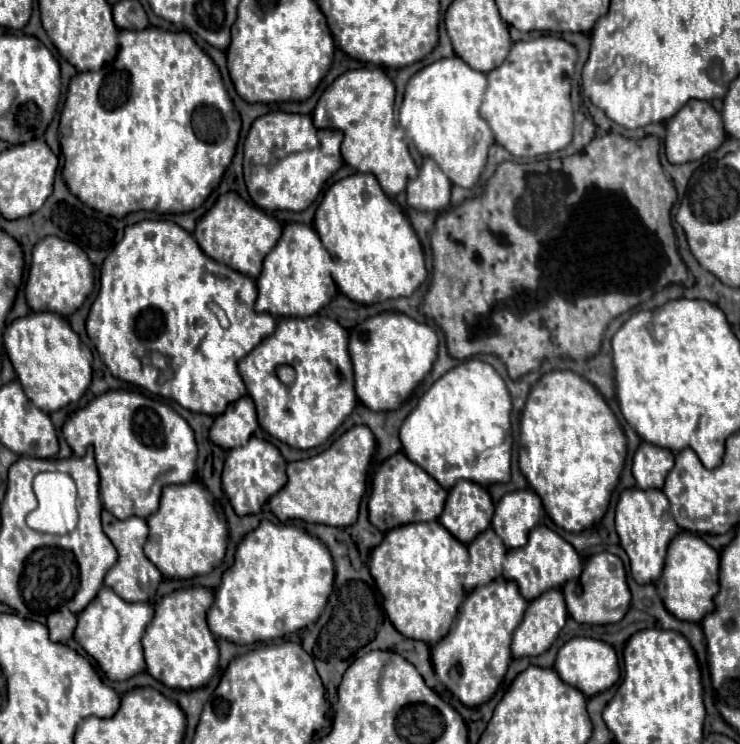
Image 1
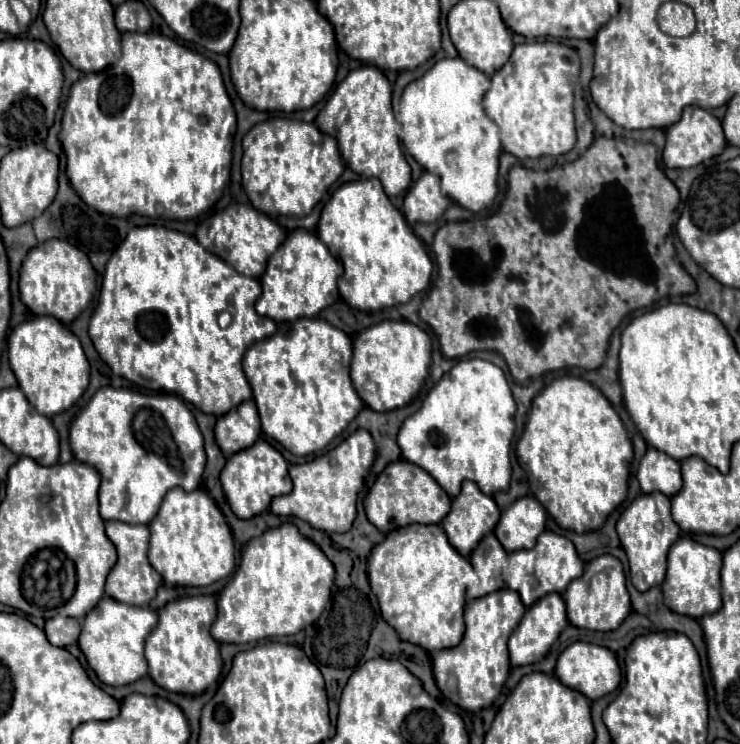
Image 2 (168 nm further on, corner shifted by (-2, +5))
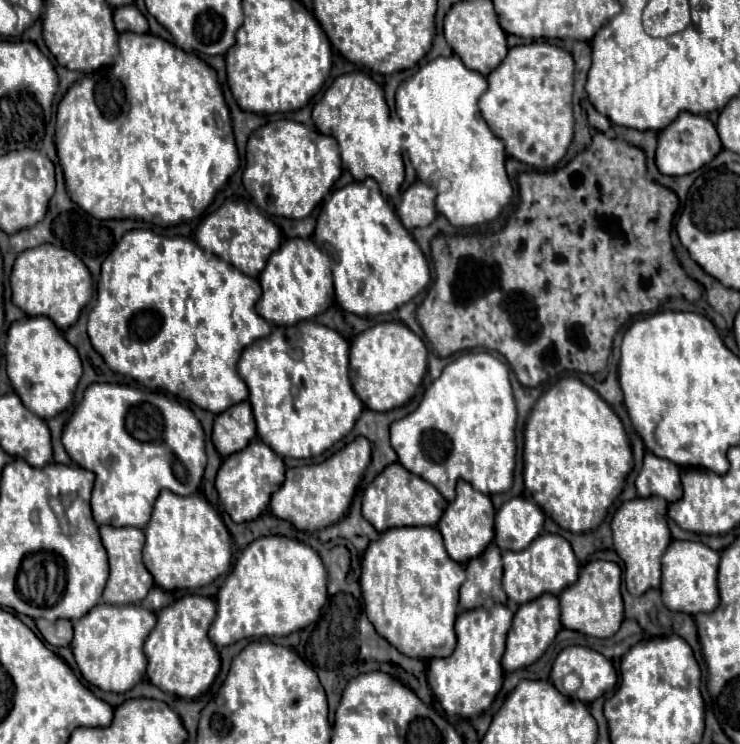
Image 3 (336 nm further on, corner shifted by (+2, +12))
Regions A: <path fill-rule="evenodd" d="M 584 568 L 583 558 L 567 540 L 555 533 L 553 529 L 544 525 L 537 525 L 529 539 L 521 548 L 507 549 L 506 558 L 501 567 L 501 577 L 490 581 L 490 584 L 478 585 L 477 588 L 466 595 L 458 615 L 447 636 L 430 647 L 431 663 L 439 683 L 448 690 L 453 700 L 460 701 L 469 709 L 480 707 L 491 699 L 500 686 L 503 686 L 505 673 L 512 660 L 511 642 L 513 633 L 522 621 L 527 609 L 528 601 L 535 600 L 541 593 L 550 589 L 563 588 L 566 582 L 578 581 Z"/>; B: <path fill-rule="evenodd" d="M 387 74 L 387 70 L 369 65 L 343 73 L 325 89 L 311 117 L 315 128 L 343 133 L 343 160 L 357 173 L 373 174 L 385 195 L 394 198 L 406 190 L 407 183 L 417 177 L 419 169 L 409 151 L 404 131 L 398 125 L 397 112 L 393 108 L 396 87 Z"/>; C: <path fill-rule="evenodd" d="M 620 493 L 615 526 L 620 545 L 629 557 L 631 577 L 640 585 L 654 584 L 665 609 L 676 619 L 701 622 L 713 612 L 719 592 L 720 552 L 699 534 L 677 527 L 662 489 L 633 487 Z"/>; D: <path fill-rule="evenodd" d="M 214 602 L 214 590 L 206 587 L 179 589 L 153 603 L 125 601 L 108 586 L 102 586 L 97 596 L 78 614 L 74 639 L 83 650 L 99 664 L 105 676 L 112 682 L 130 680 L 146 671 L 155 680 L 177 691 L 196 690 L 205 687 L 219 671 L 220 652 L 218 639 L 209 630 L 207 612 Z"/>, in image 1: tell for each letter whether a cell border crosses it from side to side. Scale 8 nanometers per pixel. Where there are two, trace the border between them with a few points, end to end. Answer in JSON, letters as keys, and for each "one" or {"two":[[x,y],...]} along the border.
{"A":{"two":[[501,577],[509,579],[528,600]]},"B":"one","C":{"two":[[681,530],[670,540],[665,552],[663,569],[654,583]]},"D":{"two":[[153,603],[153,616],[145,626],[144,633],[141,636],[141,650],[146,670]]}}

